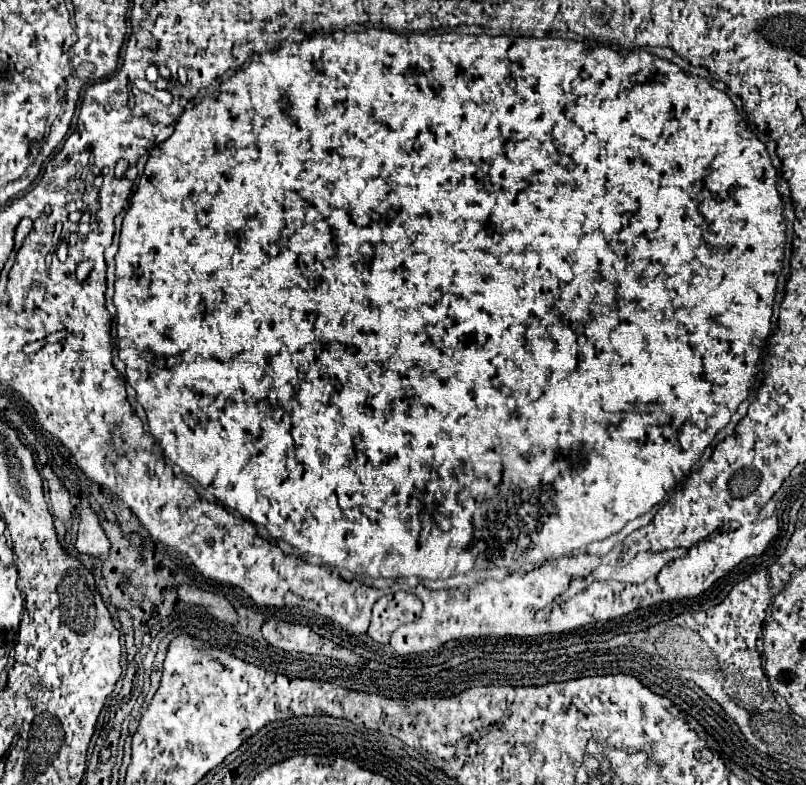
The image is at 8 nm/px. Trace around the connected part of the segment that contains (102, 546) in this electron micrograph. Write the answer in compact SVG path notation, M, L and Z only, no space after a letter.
M82 500L78 506L80 524L78 524L78 536L76 536L76 550L82 554L104 558L110 554L110 542L100 526L100 518L92 510L92 506Z

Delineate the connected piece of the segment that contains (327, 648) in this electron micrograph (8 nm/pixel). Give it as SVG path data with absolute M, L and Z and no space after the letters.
M268 620L262 626L264 638L282 650L294 650L294 652L306 652L306 654L324 654L329 658L342 660L346 656L346 648L318 636L308 626L290 624L282 620Z

